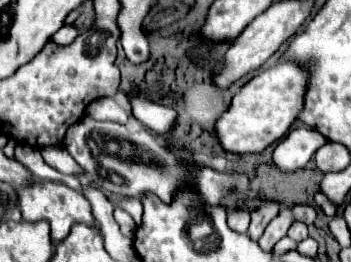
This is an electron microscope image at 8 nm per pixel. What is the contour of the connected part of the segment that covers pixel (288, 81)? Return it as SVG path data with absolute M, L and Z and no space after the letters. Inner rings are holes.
M278 62L250 82L246 82L232 98L228 110L216 120L216 136L220 148L230 154L260 154L272 142L282 138L296 122L306 90L306 74L294 62Z

